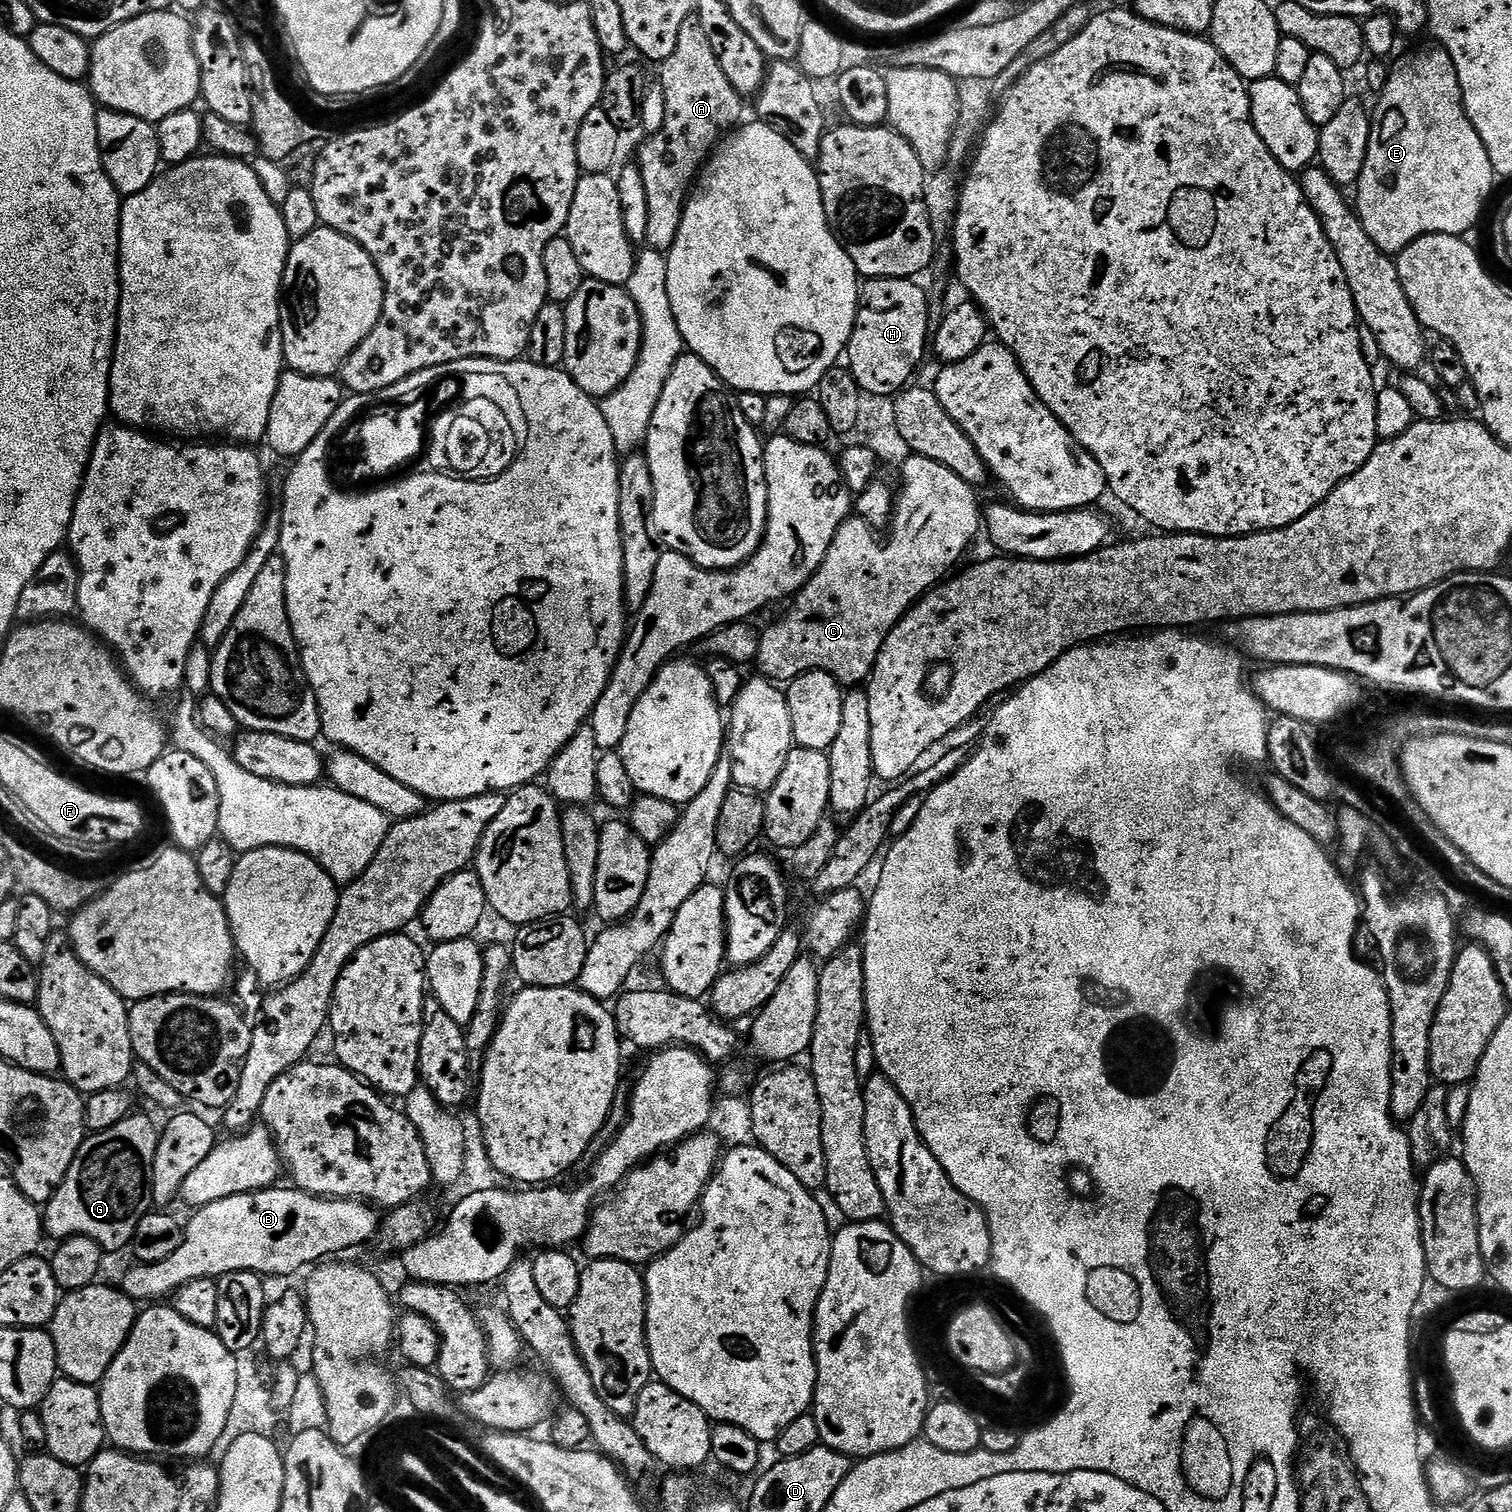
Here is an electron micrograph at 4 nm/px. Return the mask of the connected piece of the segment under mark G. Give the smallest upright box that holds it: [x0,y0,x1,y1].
[42,1114,160,1254]

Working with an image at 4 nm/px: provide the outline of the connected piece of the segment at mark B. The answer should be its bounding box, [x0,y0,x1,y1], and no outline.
[122,1186,382,1302]

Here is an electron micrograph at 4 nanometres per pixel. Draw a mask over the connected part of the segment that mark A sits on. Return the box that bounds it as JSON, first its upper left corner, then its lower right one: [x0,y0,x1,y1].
[638,14,745,254]

